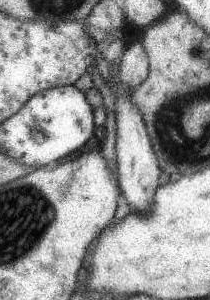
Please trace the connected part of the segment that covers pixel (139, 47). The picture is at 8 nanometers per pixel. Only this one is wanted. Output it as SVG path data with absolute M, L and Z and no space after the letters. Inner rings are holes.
M141 39L127 44L119 71L123 83L134 92L150 76L150 57Z

